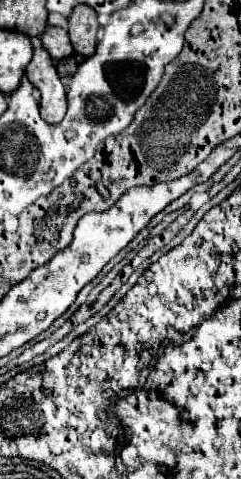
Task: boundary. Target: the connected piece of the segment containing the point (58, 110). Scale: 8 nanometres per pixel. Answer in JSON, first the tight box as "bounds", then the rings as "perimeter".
{"bounds":[26,47,66,123],"perimeter":[[[44,47],[34,49],[34,57],[26,67],[26,77],[42,93],[40,113],[46,123],[60,123],[66,115],[66,89],[58,79],[54,59]]]}

